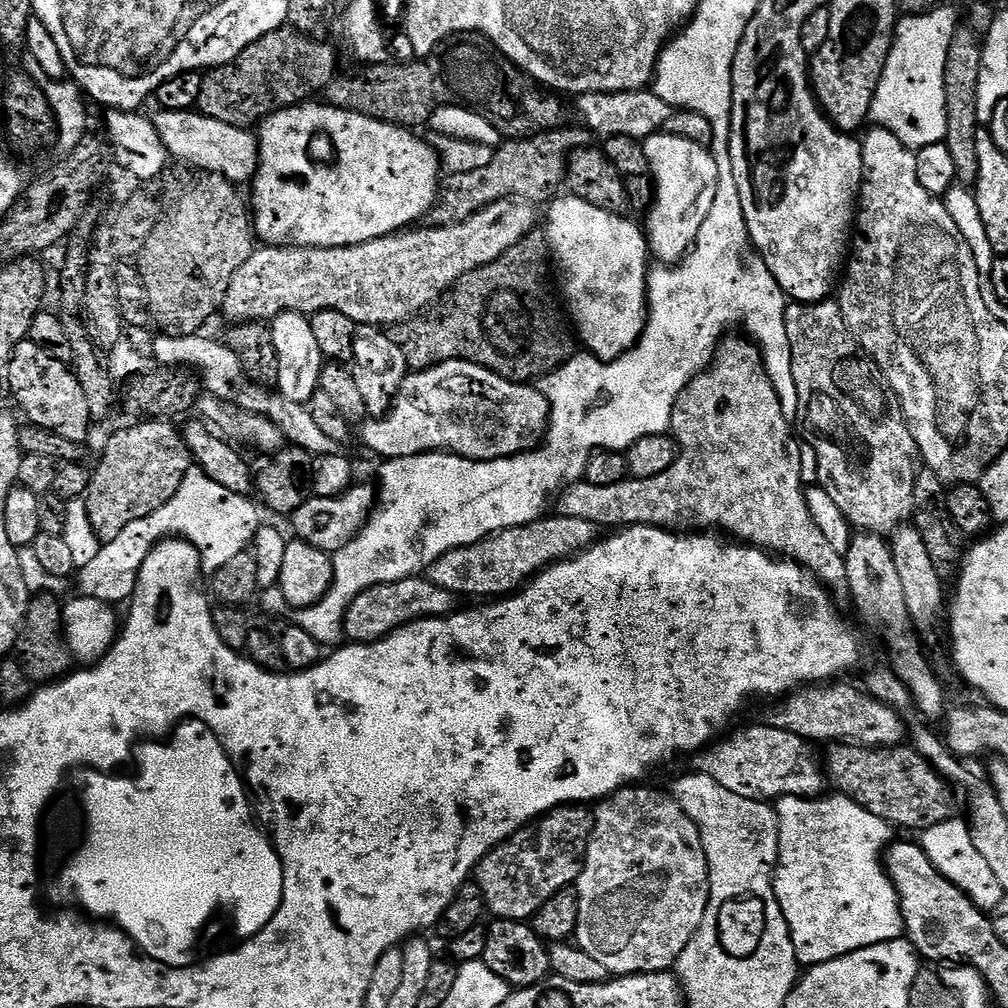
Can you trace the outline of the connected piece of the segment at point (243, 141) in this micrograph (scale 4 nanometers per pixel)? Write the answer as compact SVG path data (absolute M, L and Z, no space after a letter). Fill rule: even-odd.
M161 109L152 121L159 137L168 148L169 155L192 166L200 167L203 173L217 173L237 186L249 183L256 174L259 164L259 141L245 128L232 127L204 116L196 110L166 111Z

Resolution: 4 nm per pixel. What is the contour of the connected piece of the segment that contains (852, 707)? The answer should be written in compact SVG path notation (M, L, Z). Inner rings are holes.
M824 682L819 686L805 686L789 695L787 699L783 701L784 704L780 709L777 710L773 716L770 716L770 723L775 728L781 728L782 730L790 730L790 734L798 734L804 740L809 742L817 742L816 740L828 740L827 742L847 742L849 744L859 744L862 748L891 748L894 749L897 746L903 745L906 740L906 732L904 736L904 720L897 709L889 707L888 704L883 704L880 700L875 700L863 687L855 688L852 684L844 684L848 682Z

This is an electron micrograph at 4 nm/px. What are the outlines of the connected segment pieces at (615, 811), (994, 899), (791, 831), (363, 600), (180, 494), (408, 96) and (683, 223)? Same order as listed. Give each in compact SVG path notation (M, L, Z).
M648 786L621 788L595 805L588 848L584 852L584 869L574 885L578 898L575 943L617 977L669 971L682 950L686 950L690 938L694 938L698 926L702 926L710 898L708 859L698 826L694 826L667 791L644 787Z
M953 818L941 824L935 824L934 826L923 829L919 833L919 836L918 843L930 858L930 862L950 883L962 889L976 903L977 908L990 910L994 906L998 906L998 902L1002 902L1005 892L1002 890L1000 883L998 883L997 876L990 871L990 866L983 860L982 854L978 854L978 849L974 847L974 840L970 838L968 827L963 819Z
M839 794L821 795L819 798L807 796L784 796L775 801L776 824L780 828L780 853L776 859L774 869L774 883L776 885L776 897L778 906L786 918L786 926L790 930L790 938L794 942L794 954L797 965L813 966L815 964L830 962L832 959L842 958L860 948L872 947L875 944L888 943L891 940L901 939L905 935L904 919L900 913L900 895L894 890L892 880L884 867L883 855L890 843L890 826L878 814L870 814L862 806L858 806L856 800Z
M423 575L411 576L409 580L399 580L393 584L379 584L358 594L358 598L350 602L344 615L344 635L353 644L373 644L411 620L448 615L457 607L456 601L453 592L442 590L442 586L434 586L434 582Z
M199 466L189 468L182 485L165 506L146 518L130 522L118 537L101 545L93 561L79 569L79 593L113 606L129 601L135 592L142 562L152 548L164 539L180 537L188 540L199 551L201 569L208 574L217 572L235 555L251 547L257 530L262 526L258 510L250 501L248 496L232 492L214 482Z
M479 32L449 36L431 54L413 61L413 64L389 62L364 66L359 69L361 72L349 76L337 74L322 91L323 103L409 130L419 129L419 124L427 125L432 115L446 104L471 108L482 113L504 138L553 132L565 123L560 98L537 87Z
M657 134L643 141L644 153L650 162L654 195L652 207L646 213L646 239L651 255L661 265L671 266L684 259L692 251L698 230L714 206L714 194L718 190L718 166L711 151L698 142L667 134Z

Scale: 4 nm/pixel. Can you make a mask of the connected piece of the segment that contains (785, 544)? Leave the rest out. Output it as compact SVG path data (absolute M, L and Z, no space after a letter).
M736 334L725 335L716 349L716 354L713 356L711 364L703 372L699 372L684 387L682 394L678 394L678 398L674 402L672 407L672 426L670 429L678 449L674 466L670 466L670 470L666 470L666 474L658 474L658 478L642 478L641 480L629 478L618 482L614 486L590 486L583 482L570 484L563 492L559 493L559 515L569 516L570 518L586 518L586 522L594 522L597 526L609 524L609 529L612 530L633 524L645 524L651 528L667 528L669 530L720 530L716 528L725 528L732 535L729 537L735 538L737 541L754 548L762 548L765 552L771 552L777 557L796 561L796 563L802 565L808 571L813 572L823 587L829 590L837 590L836 588L840 587L843 589L848 582L844 556L841 549L830 546L829 540L826 539L826 534L822 534L822 530L818 530L818 522L814 522L814 518L810 514L810 506L804 497L806 484L800 481L800 472L796 469L795 462L792 461L792 432L788 429L790 417L782 410L782 402L778 398L771 380L768 379L768 372L764 369L764 360L760 354L760 349L756 347L755 343L745 339L743 335L740 335L741 337L732 335Z

